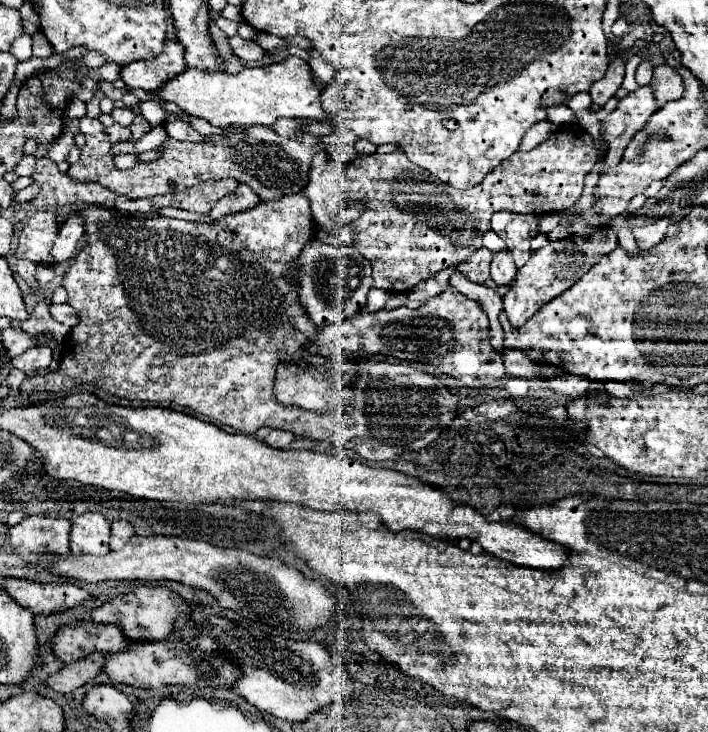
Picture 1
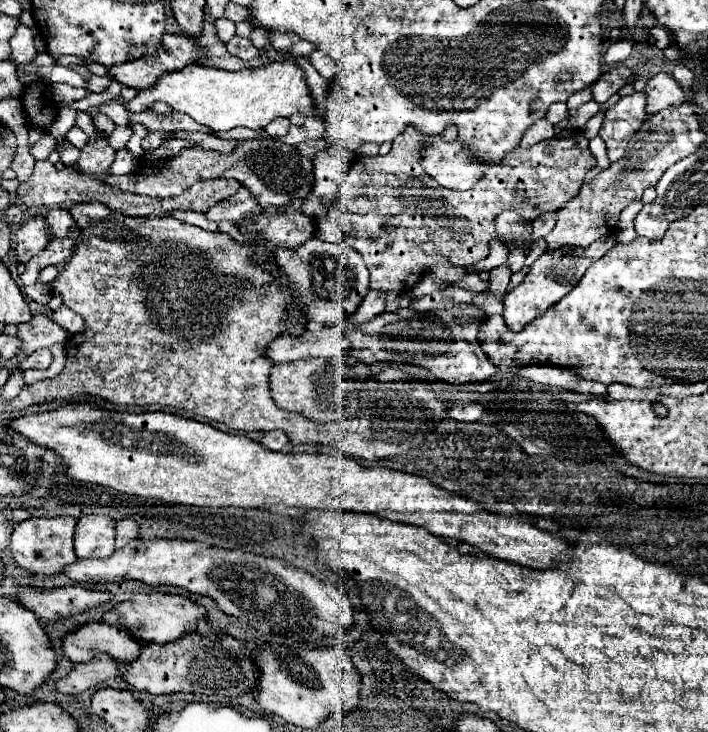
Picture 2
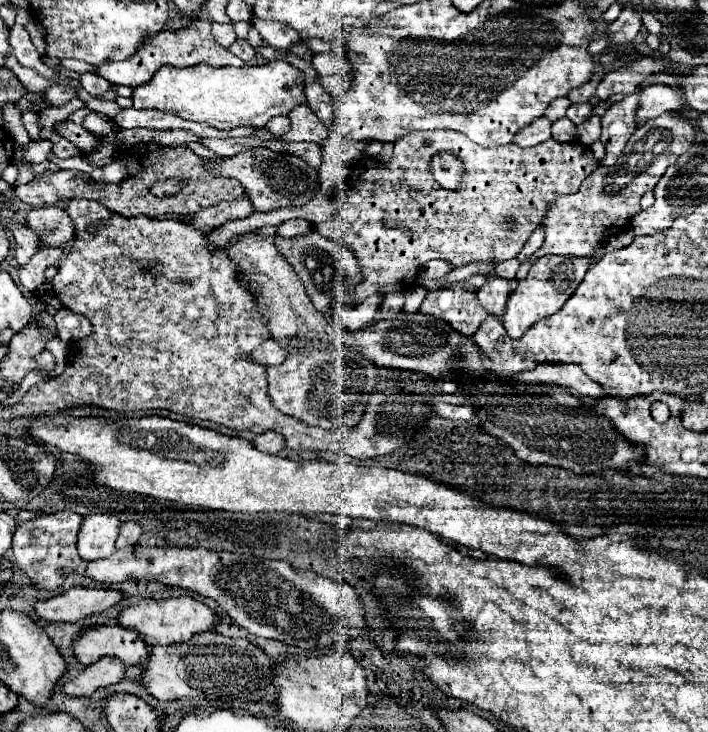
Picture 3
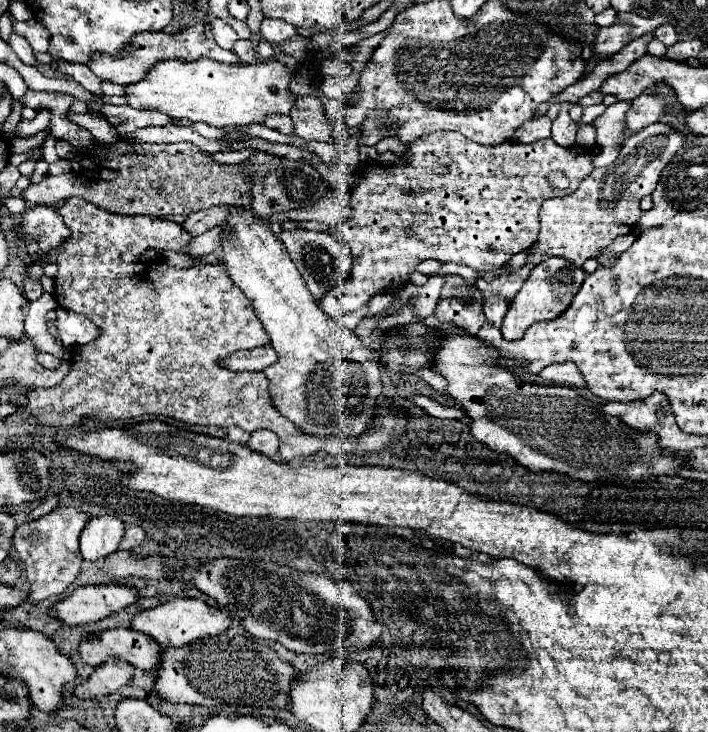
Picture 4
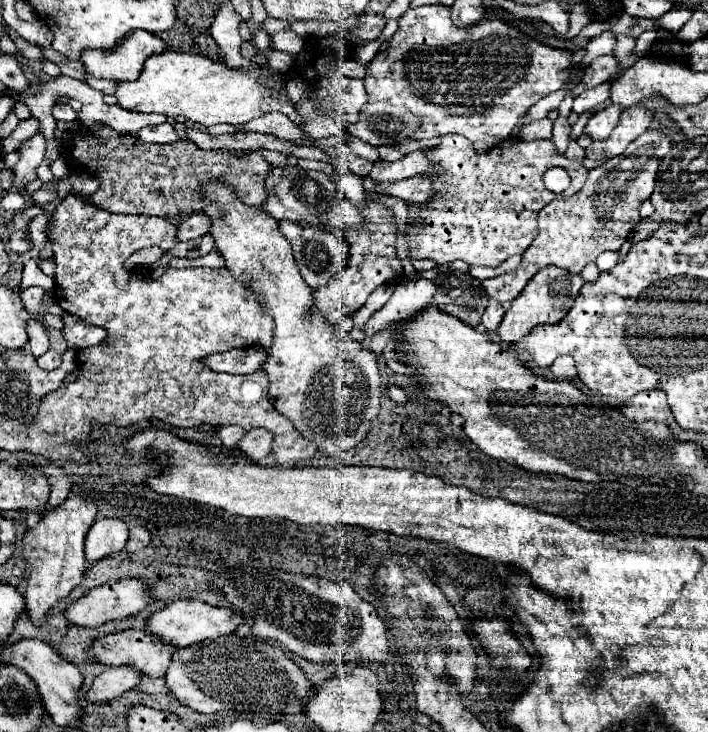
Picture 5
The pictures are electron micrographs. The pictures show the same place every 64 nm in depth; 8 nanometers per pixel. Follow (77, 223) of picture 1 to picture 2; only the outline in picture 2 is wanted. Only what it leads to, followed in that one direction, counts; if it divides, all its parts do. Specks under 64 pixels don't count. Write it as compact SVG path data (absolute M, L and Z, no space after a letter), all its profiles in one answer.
M68 236L68 238L52 238L52 240L48 242L48 248L44 248L40 254L36 254L36 256L26 264L26 270L24 270L24 274L20 276L22 284L24 284L24 286L36 284L40 270L44 270L46 266L64 264L62 260L68 260L70 254L72 254L72 244L74 244L74 238L72 238L72 236Z

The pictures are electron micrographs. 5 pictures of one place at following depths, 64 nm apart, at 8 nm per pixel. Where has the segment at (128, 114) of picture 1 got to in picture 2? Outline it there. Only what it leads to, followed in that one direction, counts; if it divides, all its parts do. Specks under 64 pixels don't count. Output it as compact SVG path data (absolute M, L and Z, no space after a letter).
M104 102L98 106L98 112L112 118L114 124L118 124L118 126L128 126L128 110L118 102L108 102L108 104Z

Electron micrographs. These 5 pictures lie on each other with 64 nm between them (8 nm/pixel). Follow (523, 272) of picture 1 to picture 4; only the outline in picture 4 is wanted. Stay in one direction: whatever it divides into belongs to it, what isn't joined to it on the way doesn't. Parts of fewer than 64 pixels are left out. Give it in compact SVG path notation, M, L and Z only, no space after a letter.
M536 272L524 282L522 290L510 302L508 312L502 320L502 336L504 340L518 340L524 332L542 320L558 318L574 300L576 294L560 294L552 292L546 276L538 276Z

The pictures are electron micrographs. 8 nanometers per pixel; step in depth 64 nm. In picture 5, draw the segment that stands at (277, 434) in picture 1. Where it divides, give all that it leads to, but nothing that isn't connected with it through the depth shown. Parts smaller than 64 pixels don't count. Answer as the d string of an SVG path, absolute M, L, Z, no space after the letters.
M252 428L244 434L244 438L236 444L236 448L248 458L248 460L264 460L270 454L270 446L272 446L272 434L264 428Z

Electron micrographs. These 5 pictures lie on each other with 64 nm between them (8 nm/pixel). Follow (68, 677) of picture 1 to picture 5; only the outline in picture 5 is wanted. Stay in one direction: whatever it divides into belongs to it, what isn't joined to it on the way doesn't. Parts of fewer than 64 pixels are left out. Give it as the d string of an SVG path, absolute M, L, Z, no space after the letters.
M108 666L100 676L94 678L94 684L86 694L86 700L92 704L104 704L104 702L116 700L124 692L134 690L140 680L142 680L142 672L138 672L136 668Z

